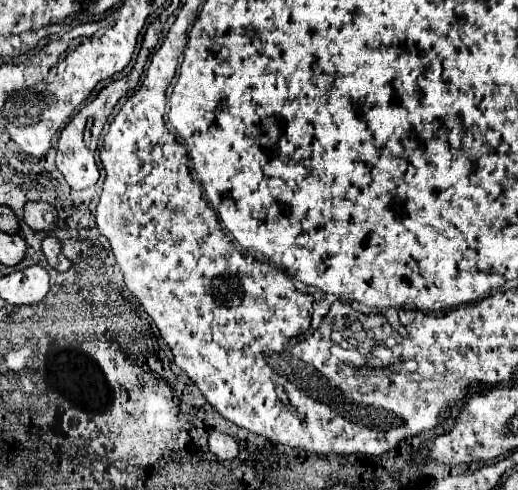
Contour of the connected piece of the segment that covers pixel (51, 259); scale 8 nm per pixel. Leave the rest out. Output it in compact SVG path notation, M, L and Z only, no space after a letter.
M47 235L43 239L43 255L45 255L47 263L57 271L67 271L71 267L71 261L67 257L63 257L61 243L55 235Z

